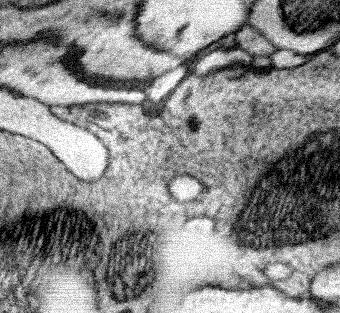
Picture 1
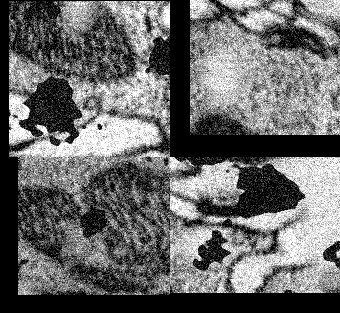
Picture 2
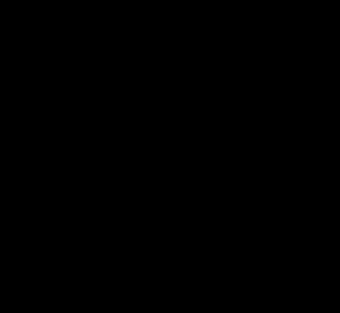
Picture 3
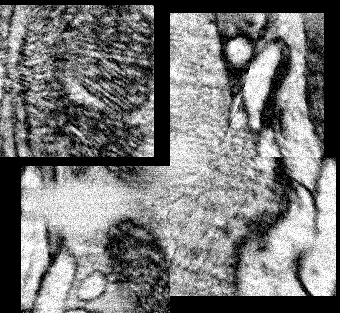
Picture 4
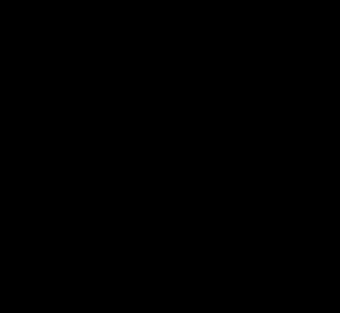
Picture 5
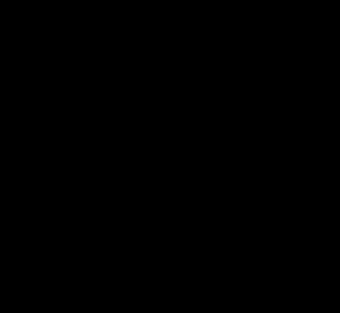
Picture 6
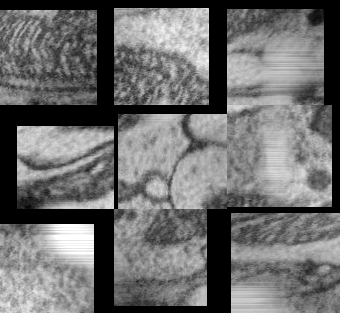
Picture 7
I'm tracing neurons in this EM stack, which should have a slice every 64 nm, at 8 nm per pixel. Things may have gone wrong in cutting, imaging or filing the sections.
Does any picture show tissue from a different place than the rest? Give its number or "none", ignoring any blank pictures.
none

